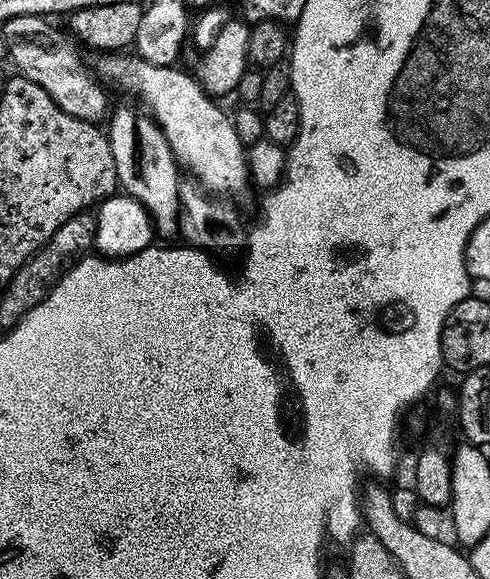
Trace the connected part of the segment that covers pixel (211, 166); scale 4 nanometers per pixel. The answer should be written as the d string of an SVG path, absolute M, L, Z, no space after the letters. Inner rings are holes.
M129 54L104 55L104 60L99 64L98 75L108 85L116 84L117 87L139 96L140 102L145 106L143 108L168 139L178 167L183 170L188 168L196 176L191 175L199 188L223 198L235 196L249 188L247 148L241 138L237 138L234 119L228 113L226 116L215 105L218 103L207 95L198 79L192 73L190 76L189 73L182 72L179 66L153 66L140 60L138 55L125 55Z

